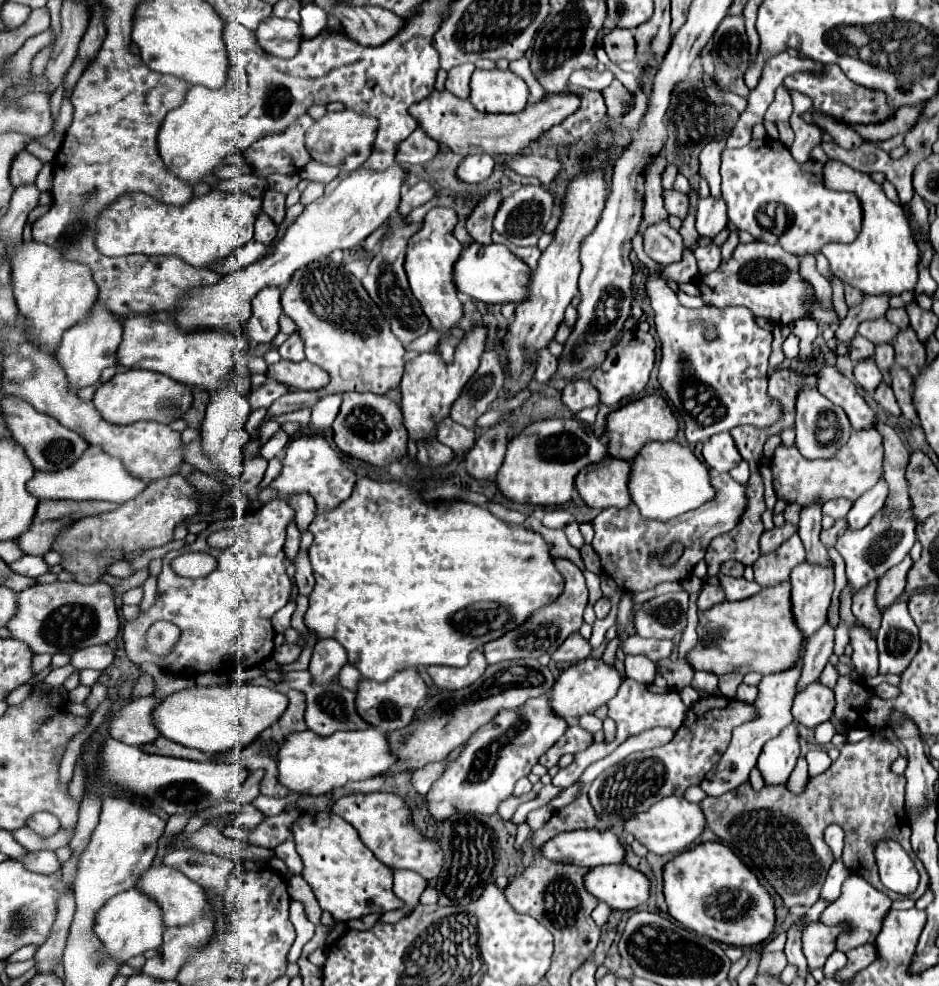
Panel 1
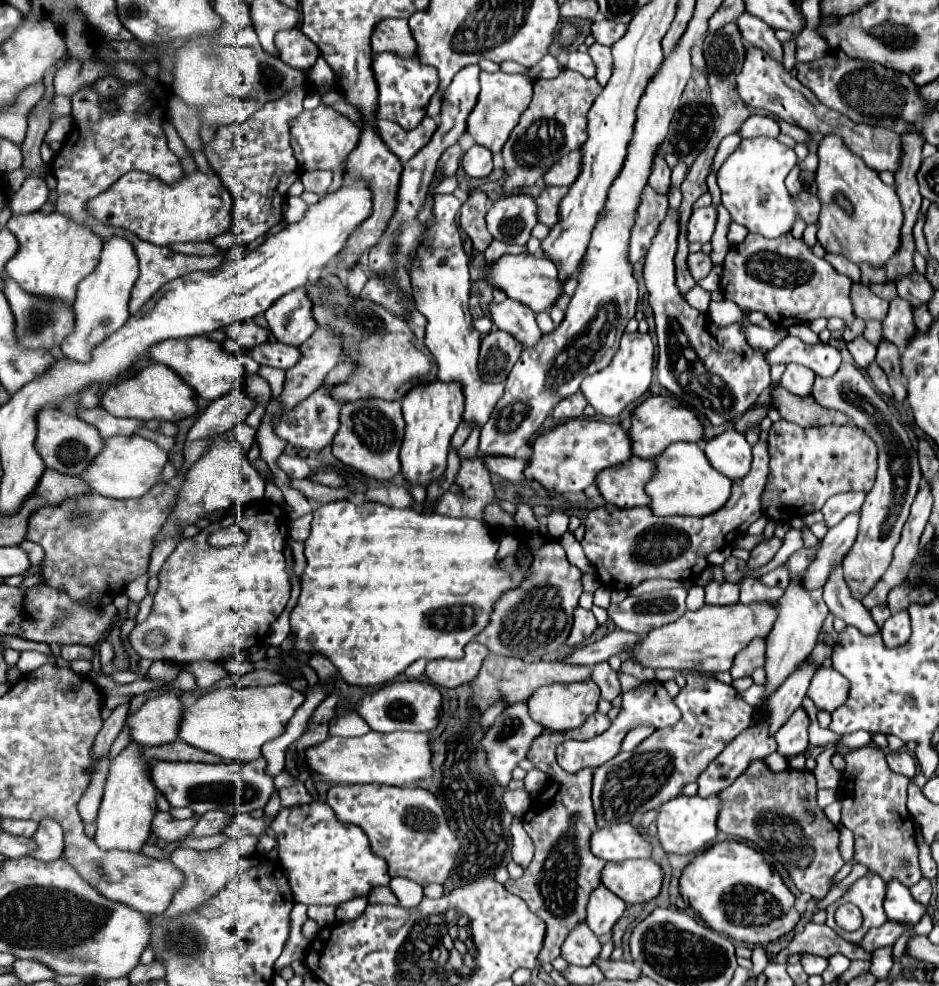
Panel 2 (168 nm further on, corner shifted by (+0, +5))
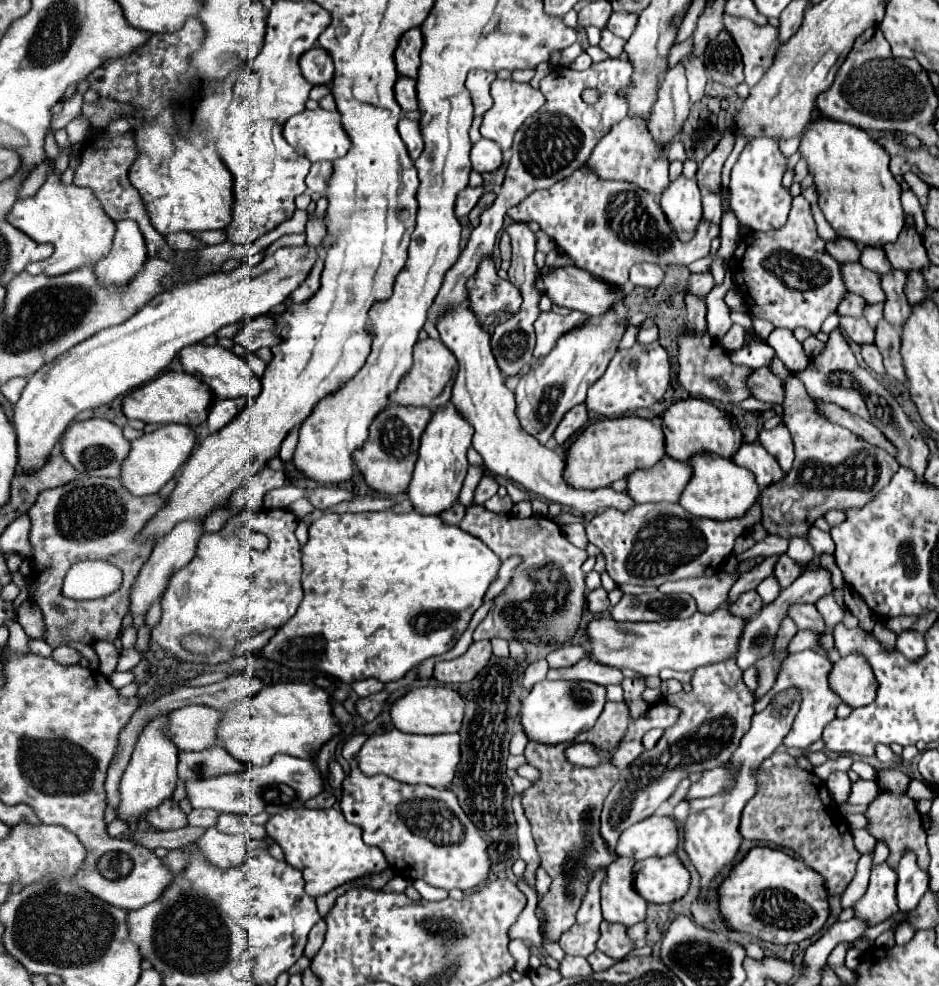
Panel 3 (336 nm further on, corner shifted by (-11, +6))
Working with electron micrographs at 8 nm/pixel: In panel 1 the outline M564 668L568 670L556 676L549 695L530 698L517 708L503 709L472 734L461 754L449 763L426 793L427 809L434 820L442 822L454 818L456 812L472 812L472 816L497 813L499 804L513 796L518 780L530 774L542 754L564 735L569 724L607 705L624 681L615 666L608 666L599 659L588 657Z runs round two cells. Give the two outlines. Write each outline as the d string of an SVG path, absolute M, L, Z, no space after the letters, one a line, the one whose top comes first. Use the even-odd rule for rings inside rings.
M587 658L578 663L568 664L568 670L562 676L556 676L556 684L549 694L549 709L559 718L567 722L576 722L585 714L593 714L600 706L607 705L611 698L615 698L623 677L617 672L615 666L608 666L603 660Z
M549 695L530 698L517 708L503 709L472 734L461 754L433 781L426 793L430 815L442 822L456 817L456 812L472 812L472 816L497 813L499 804L513 796L518 780L530 774L542 754L564 735L569 724L549 709Z

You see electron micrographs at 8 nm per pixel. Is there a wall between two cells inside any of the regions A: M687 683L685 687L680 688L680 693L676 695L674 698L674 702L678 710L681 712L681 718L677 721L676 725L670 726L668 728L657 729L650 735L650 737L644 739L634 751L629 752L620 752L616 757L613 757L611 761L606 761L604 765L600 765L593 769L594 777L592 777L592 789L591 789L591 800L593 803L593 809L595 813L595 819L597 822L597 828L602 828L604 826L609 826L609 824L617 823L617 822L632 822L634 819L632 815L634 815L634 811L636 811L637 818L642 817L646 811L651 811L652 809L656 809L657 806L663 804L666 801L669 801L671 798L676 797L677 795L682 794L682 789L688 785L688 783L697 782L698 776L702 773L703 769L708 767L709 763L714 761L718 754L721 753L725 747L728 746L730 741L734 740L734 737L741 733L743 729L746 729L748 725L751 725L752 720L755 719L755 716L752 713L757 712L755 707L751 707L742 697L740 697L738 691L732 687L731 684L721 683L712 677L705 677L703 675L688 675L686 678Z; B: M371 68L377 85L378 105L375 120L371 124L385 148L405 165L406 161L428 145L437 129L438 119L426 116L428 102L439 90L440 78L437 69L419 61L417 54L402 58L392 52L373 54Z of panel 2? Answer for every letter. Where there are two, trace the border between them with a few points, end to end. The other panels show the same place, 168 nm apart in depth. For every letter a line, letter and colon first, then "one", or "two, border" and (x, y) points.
A: one
B: two, border (425, 115), (411, 129), (404, 129), (396, 122), (383, 117), (375, 118)

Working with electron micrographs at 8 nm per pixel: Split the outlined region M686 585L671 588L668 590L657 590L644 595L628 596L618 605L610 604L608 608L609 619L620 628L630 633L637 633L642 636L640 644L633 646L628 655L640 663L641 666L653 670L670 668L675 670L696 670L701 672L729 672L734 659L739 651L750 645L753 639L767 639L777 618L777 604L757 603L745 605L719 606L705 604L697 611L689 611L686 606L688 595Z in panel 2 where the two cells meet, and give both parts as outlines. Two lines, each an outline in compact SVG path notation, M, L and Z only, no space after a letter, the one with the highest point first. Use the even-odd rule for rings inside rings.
M686 585L668 590L657 590L644 595L628 596L618 605L610 604L609 619L630 633L645 636L667 623L678 621L687 611Z
M740 602L728 606L705 604L697 611L687 610L678 621L657 627L657 629L650 631L648 635L642 636L640 644L633 646L628 655L633 657L641 666L653 670L670 668L675 670L696 670L709 672L709 674L729 672L739 651L748 647L753 639L767 639L776 618L777 604L757 603L745 605L745 603Z

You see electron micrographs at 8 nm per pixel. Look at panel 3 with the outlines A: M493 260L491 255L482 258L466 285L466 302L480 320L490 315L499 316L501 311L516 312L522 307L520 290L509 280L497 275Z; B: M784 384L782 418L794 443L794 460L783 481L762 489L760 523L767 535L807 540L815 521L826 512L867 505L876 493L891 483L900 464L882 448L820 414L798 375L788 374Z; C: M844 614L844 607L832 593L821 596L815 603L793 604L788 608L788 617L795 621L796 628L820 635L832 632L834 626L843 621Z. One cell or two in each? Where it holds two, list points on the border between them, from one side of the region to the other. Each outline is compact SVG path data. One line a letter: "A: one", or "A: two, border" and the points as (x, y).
A: one
B: one
C: two, border (814, 603), (814, 607), (822, 617), (826, 630)

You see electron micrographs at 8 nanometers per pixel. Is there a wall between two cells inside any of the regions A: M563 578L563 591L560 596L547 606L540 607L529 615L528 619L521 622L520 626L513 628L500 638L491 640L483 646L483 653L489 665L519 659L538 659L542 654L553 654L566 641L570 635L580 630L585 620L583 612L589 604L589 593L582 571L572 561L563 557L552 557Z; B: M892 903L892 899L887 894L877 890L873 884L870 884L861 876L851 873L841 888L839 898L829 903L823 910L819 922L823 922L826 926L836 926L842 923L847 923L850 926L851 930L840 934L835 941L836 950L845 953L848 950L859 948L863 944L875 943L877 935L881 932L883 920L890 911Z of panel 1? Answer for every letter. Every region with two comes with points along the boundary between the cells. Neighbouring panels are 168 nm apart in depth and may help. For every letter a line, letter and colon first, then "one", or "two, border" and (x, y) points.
A: one
B: one

